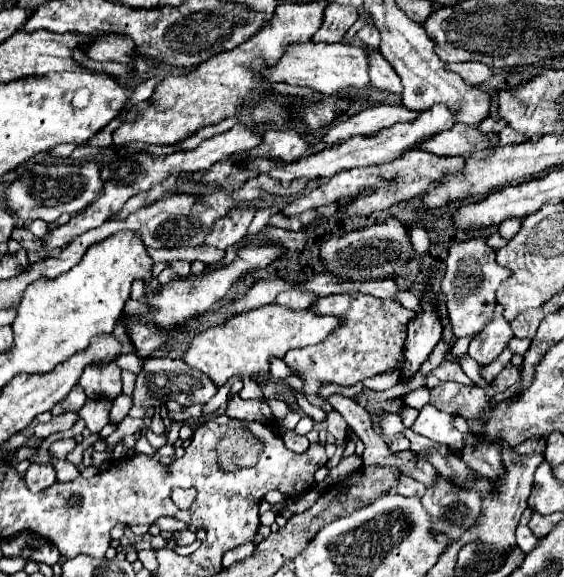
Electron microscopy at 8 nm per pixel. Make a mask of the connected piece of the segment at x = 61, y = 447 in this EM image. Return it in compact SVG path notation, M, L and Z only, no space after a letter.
M72 438L61 439L53 442L49 448L49 453L53 458L63 460L73 451L76 446L76 440Z

